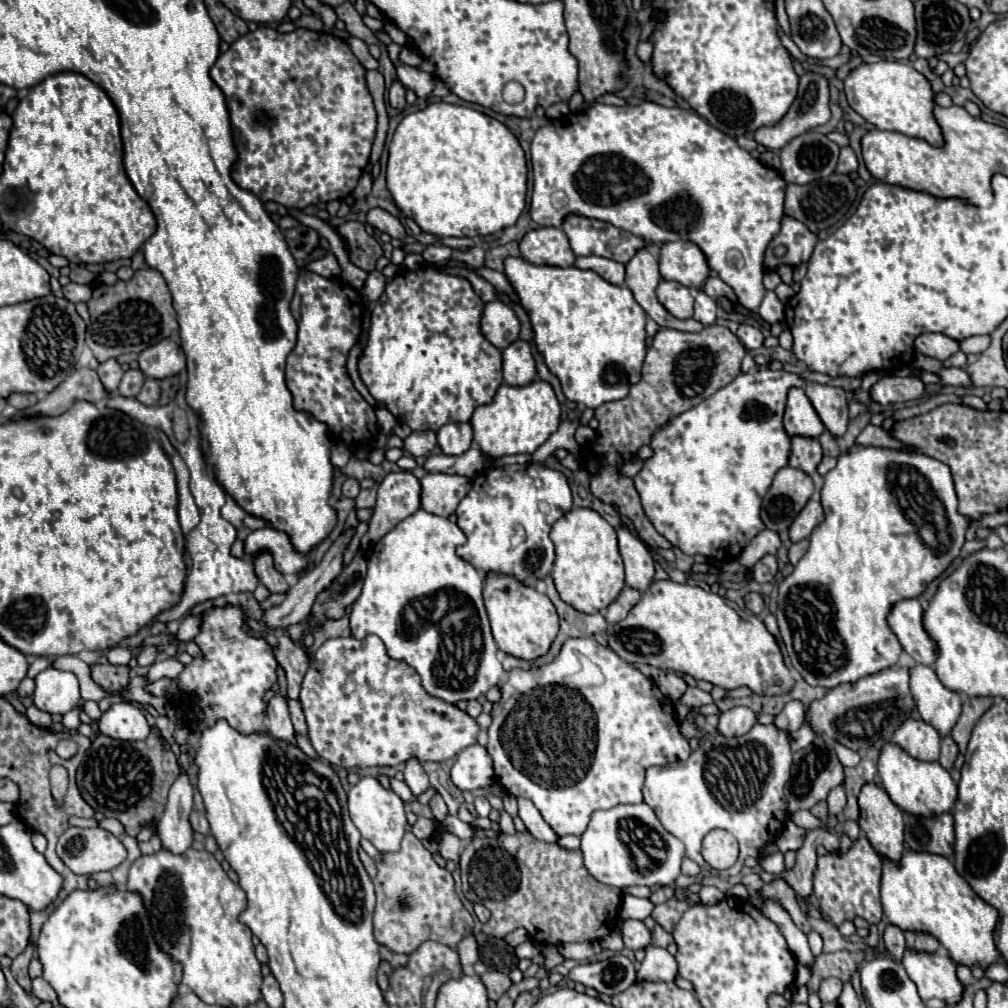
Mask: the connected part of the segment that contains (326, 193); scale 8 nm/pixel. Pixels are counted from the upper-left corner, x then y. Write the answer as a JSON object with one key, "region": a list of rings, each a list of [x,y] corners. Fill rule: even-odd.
{"region":[[[259,27],[257,31],[249,31],[247,35],[239,37],[235,43],[231,43],[229,51],[223,53],[217,63],[211,69],[211,79],[217,83],[217,87],[223,91],[225,99],[227,99],[227,107],[229,107],[229,117],[231,117],[231,131],[233,131],[233,141],[235,141],[235,149],[237,149],[237,161],[233,165],[231,177],[233,181],[251,191],[253,195],[259,197],[259,201],[267,203],[267,201],[275,201],[285,205],[287,209],[303,209],[307,205],[315,205],[315,203],[327,203],[327,201],[339,201],[345,199],[357,185],[363,169],[369,163],[369,153],[371,153],[371,145],[375,139],[375,125],[377,125],[377,115],[375,115],[375,107],[373,107],[373,99],[367,91],[365,85],[365,69],[361,67],[361,63],[357,61],[357,57],[351,53],[349,45],[331,35],[331,33],[317,33],[317,31],[309,31],[309,29],[295,29],[293,33],[277,33],[271,27]]]}

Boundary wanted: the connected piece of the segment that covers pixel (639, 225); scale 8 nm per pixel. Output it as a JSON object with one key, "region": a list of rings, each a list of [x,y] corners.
{"region":[[[641,103],[641,105],[631,105],[631,107],[613,107],[613,105],[591,105],[585,111],[579,113],[571,113],[567,117],[549,121],[547,127],[541,127],[535,137],[531,141],[531,162],[533,171],[533,192],[531,196],[531,219],[537,225],[553,225],[553,227],[561,227],[567,215],[581,215],[581,217],[589,217],[589,219],[601,219],[607,223],[613,223],[615,227],[621,227],[637,237],[643,237],[649,245],[663,245],[669,243],[673,239],[691,239],[695,245],[701,247],[701,251],[707,257],[709,267],[727,283],[733,287],[735,295],[739,297],[741,305],[747,307],[749,311],[757,311],[763,295],[765,295],[765,287],[761,283],[763,279],[763,253],[767,243],[775,237],[775,233],[779,231],[779,221],[783,217],[783,199],[785,199],[785,191],[787,191],[787,183],[785,179],[781,179],[781,173],[765,167],[761,161],[757,161],[755,157],[751,157],[749,151],[741,149],[739,143],[725,135],[723,131],[717,131],[715,127],[707,125],[699,115],[681,109],[681,107],[665,107],[665,105],[657,105],[657,103]]]}

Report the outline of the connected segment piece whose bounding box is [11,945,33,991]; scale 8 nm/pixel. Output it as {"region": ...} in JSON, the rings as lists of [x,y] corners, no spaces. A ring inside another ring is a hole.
{"region":[[[29,945],[25,953],[21,953],[17,959],[13,959],[13,965],[11,965],[13,977],[15,977],[17,983],[19,983],[23,989],[27,989],[27,991],[31,991],[31,979],[29,979],[29,975],[27,975],[27,965],[29,965],[31,957],[33,957],[33,945]]]}

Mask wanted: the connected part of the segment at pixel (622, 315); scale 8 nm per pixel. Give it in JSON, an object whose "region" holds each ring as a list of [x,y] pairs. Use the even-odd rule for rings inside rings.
{"region":[[[507,257],[505,275],[529,315],[537,351],[559,379],[565,397],[593,409],[623,399],[629,387],[639,381],[647,353],[647,315],[633,293],[627,287],[607,283],[595,271],[533,265],[523,257]]]}

